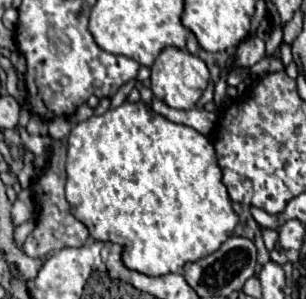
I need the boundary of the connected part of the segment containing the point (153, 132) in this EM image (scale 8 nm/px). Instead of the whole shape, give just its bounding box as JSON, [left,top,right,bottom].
[66,100,238,276]

